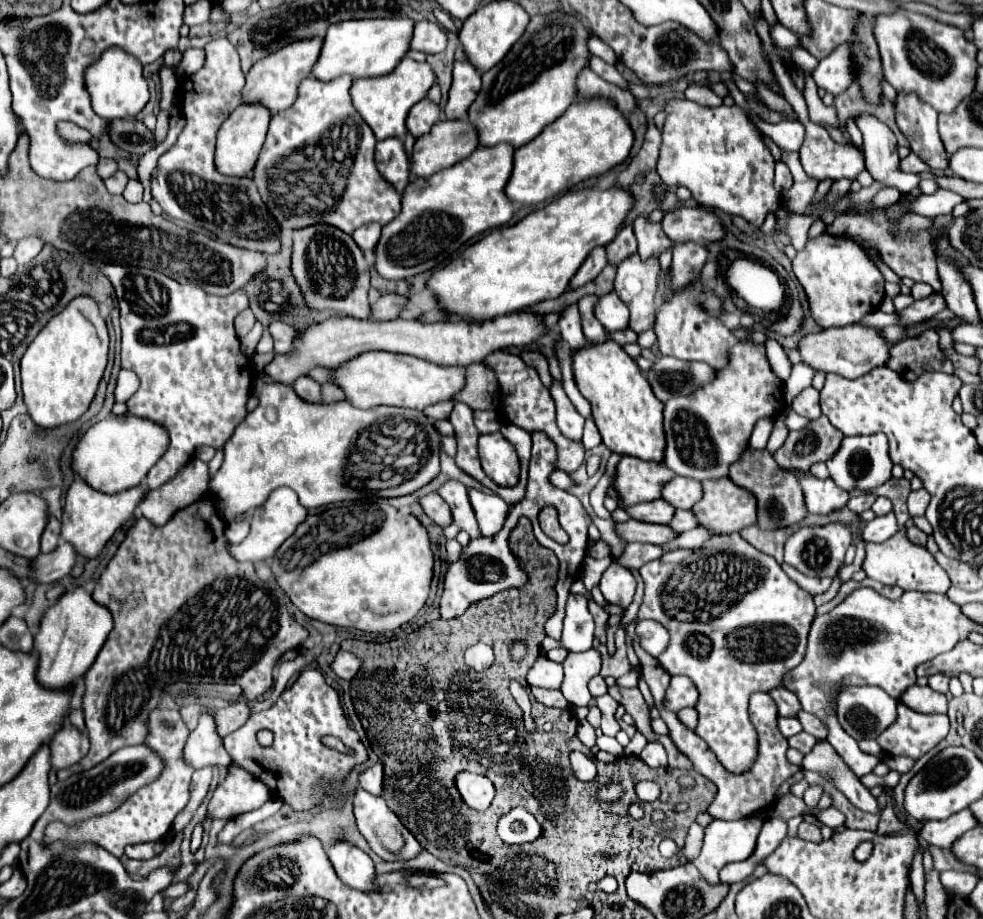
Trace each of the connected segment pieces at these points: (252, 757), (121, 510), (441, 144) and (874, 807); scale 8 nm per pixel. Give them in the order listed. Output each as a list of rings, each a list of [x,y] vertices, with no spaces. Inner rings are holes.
[[[314,669],[302,671],[296,683],[288,687],[270,709],[252,713],[240,729],[226,735],[222,741],[232,759],[230,767],[240,767],[264,781],[270,795],[278,797],[294,811],[310,811],[318,807],[324,797],[336,797],[336,785],[344,783],[356,765],[368,761],[368,751],[360,741],[360,735],[350,727],[348,717],[344,715],[338,691]],[[258,729],[270,729],[274,733],[274,745],[260,747],[254,737]],[[324,735],[340,737],[356,755],[350,757],[326,747],[322,743]]]
[[[74,479],[74,483],[70,485],[70,489],[66,493],[60,539],[68,541],[76,549],[78,557],[84,557],[84,559],[98,557],[102,547],[106,545],[106,541],[114,535],[114,531],[118,527],[122,527],[134,515],[134,509],[138,505],[138,501],[144,497],[144,493],[146,493],[144,487],[134,487],[134,489],[116,493],[116,495],[106,495],[106,493],[100,493],[100,491],[88,487],[84,481]]]
[[[438,121],[430,133],[422,135],[414,143],[412,161],[410,161],[410,175],[412,177],[430,177],[454,163],[466,159],[478,147],[478,137],[474,135],[474,127],[468,121]]]
[[[826,739],[816,741],[812,751],[804,757],[804,767],[808,771],[816,771],[824,779],[828,779],[858,809],[870,811],[870,813],[876,813],[880,809],[876,799],[862,785],[860,777],[856,777],[854,771],[850,771],[850,767],[844,763],[844,759],[838,755],[838,751],[834,747],[830,747],[830,743]]]

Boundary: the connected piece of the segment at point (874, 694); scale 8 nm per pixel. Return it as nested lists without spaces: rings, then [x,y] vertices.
[[[842,687],[836,705],[838,721],[856,741],[876,739],[898,719],[898,701],[880,687]]]

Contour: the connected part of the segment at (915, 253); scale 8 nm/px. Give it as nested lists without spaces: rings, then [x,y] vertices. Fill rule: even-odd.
[[[876,211],[872,217],[864,215],[844,215],[842,219],[834,219],[832,225],[826,227],[826,233],[832,237],[860,237],[866,241],[872,249],[876,249],[878,257],[898,275],[898,277],[910,277],[912,281],[922,281],[928,283],[934,291],[942,289],[942,281],[938,275],[938,265],[936,265],[936,255],[930,245],[930,227],[932,221],[928,217],[914,214],[906,215],[898,221],[896,227],[892,227],[884,211]],[[892,231],[898,231],[894,237]]]

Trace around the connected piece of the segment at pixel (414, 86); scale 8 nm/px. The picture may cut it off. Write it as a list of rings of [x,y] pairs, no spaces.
[[[404,57],[396,65],[396,69],[388,75],[370,77],[370,79],[354,79],[350,87],[350,99],[354,109],[358,109],[362,119],[374,131],[376,139],[388,139],[388,137],[402,139],[406,135],[406,117],[410,107],[428,95],[428,89],[434,85],[434,81],[436,81],[436,75],[428,63],[418,63]]]

